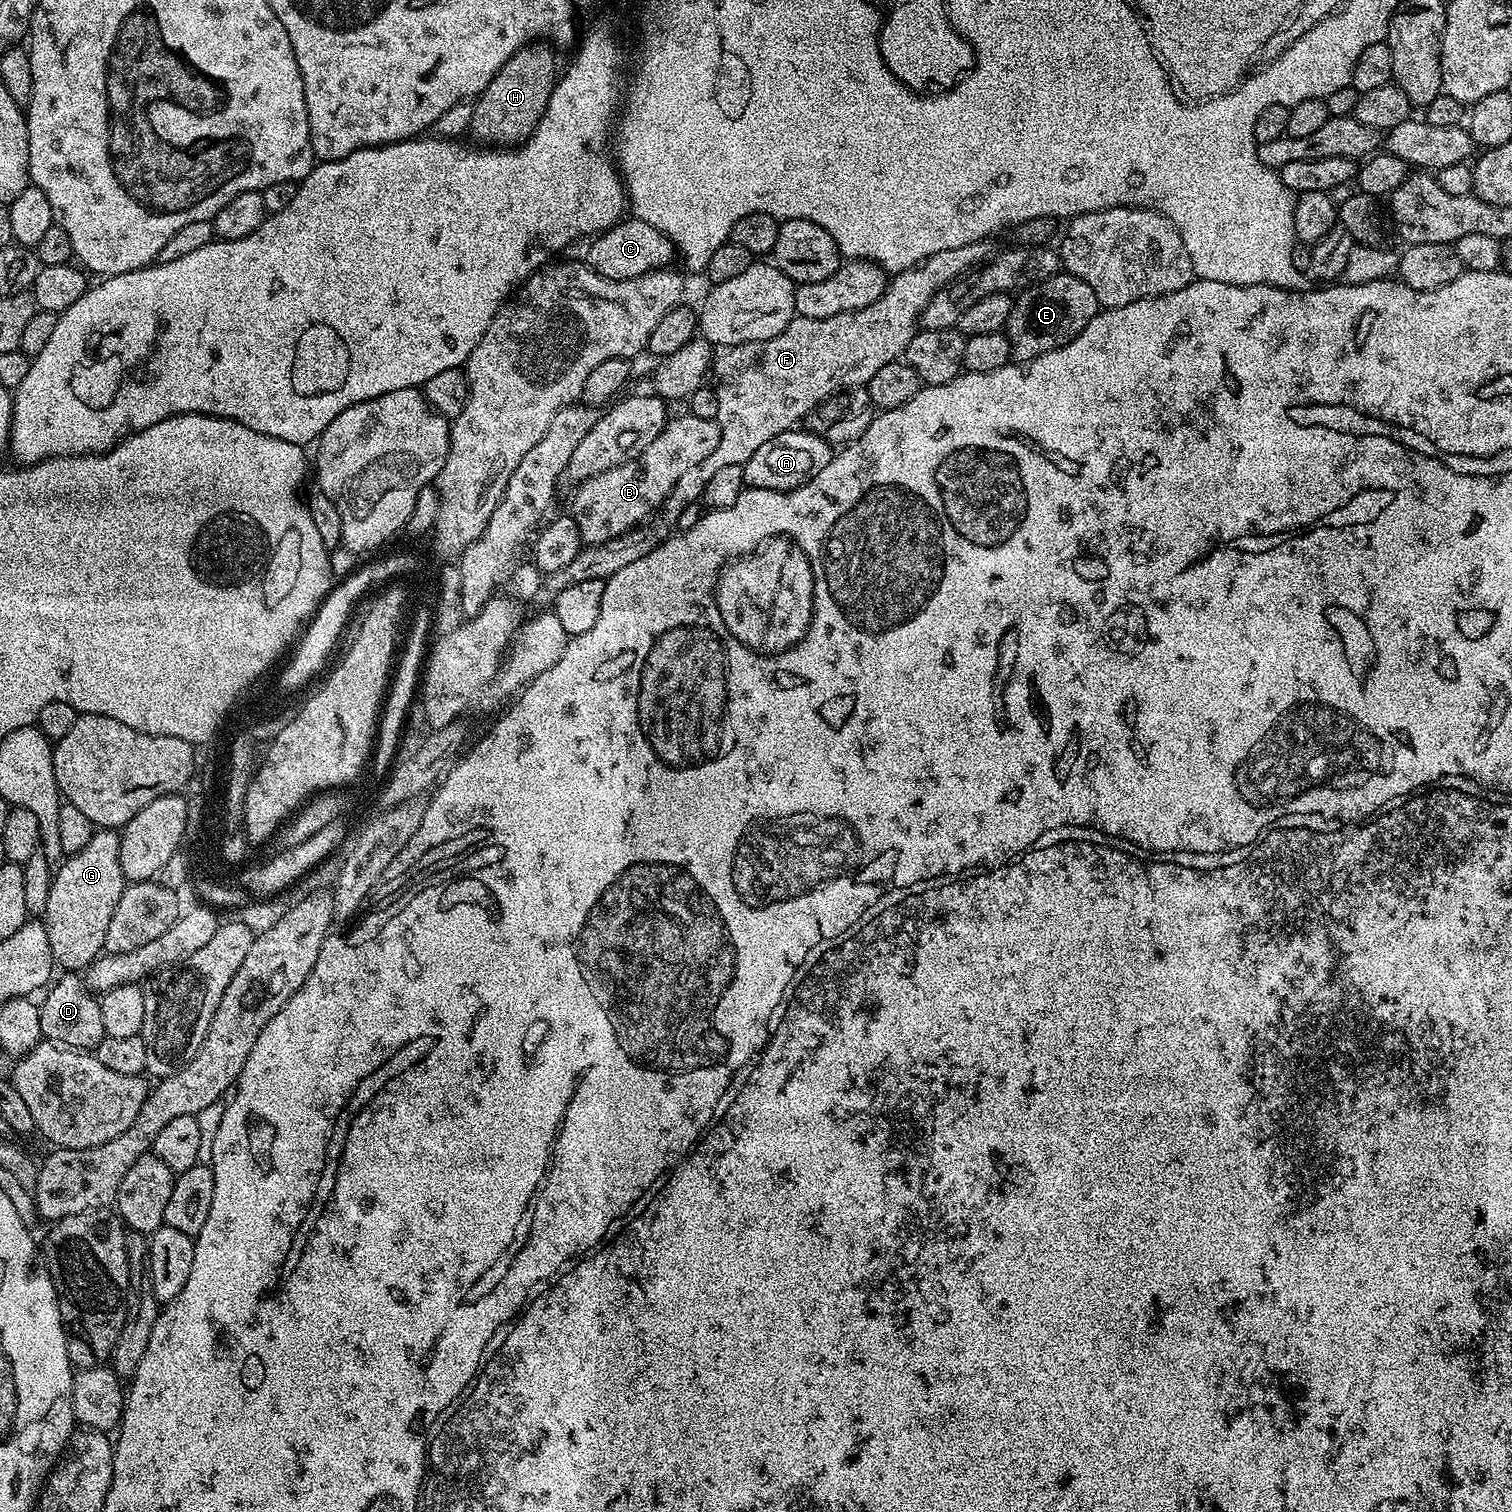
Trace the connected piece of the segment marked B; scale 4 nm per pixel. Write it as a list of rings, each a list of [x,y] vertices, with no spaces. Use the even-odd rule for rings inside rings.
[[[683,414],[677,418],[669,419],[663,430],[642,450],[638,458],[628,460],[622,466],[614,466],[594,478],[583,481],[580,488],[572,496],[572,509],[570,515],[574,523],[578,526],[578,534],[585,545],[605,544],[611,540],[618,539],[619,536],[627,536],[629,532],[641,527],[659,509],[664,500],[670,494],[670,490],[690,470],[690,466],[698,466],[698,462],[706,462],[706,457],[714,454],[718,446],[720,437],[720,426],[715,420],[698,418],[691,414]]]

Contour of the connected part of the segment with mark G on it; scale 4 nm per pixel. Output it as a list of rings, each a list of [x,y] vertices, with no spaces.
[[[116,830],[93,831],[90,842],[86,842],[82,850],[71,853],[51,877],[42,923],[53,961],[64,967],[61,969],[87,969],[104,952],[106,930],[126,885],[119,862],[120,838],[121,833]]]

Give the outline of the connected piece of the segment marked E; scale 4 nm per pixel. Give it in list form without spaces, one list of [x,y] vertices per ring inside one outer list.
[[[1061,274],[1030,288],[1025,288],[1012,301],[1010,318],[1006,325],[1012,347],[1012,360],[1027,362],[1047,352],[1055,352],[1071,342],[1101,311],[1094,290],[1082,278]]]

